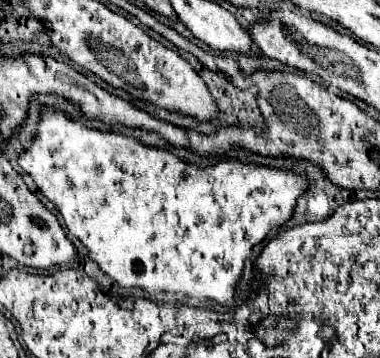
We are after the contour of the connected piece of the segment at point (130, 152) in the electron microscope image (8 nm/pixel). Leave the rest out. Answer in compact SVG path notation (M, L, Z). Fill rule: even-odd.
M45 108L43 110L43 116L41 116L41 122L39 122L39 134L37 134L37 138L33 140L33 144L31 144L31 148L29 150L25 150L25 152L21 152L21 156L19 156L19 164L21 164L21 168L33 178L33 182L37 184L37 188L39 188L39 192L43 194L43 196L47 196L47 200L51 200L53 204L55 204L55 208L59 208L59 212L61 212L61 216L63 216L63 220L65 220L65 226L67 226L67 230L71 232L71 236L75 236L75 238L79 238L87 248L89 248L89 252L91 252L91 258L101 266L101 270L105 272L105 274L109 274L111 276L111 280L113 282L117 282L119 286L123 286L123 288L143 288L145 292L149 292L153 298L157 298L159 296L159 292L161 290L165 290L169 296L171 296L171 300L173 302L181 302L183 298L191 298L191 300L213 300L213 302L217 302L217 304L221 304L221 306L233 306L233 302L235 302L235 284L237 284L237 280L239 280L239 276L241 276L241 270L243 270L243 262L245 262L245 258L249 256L249 252L251 252L251 248L255 246L255 244L259 244L267 234L269 234L269 230L271 228L279 228L285 220L289 220L291 218L291 214L293 214L293 208L295 208L295 202L297 202L297 198L299 198L299 194L303 194L309 186L307 186L307 178L303 178L303 176L297 176L297 174L291 174L291 172L285 172L285 170L275 170L275 168L265 168L265 166L253 166L253 164L241 164L241 162L235 162L235 160L219 160L215 166L207 166L205 170L203 168L197 168L195 164L185 164L185 162L181 162L177 156L173 156L171 152L167 152L167 150L159 150L159 148L149 148L149 146L143 146L141 142L137 142L135 138L129 138L129 136L121 136L121 134L113 134L113 132L97 132L97 130L89 130L89 128L85 128L83 124L79 124L79 122L75 122L75 120L69 120L63 112L59 112L59 110L49 110L49 108Z

